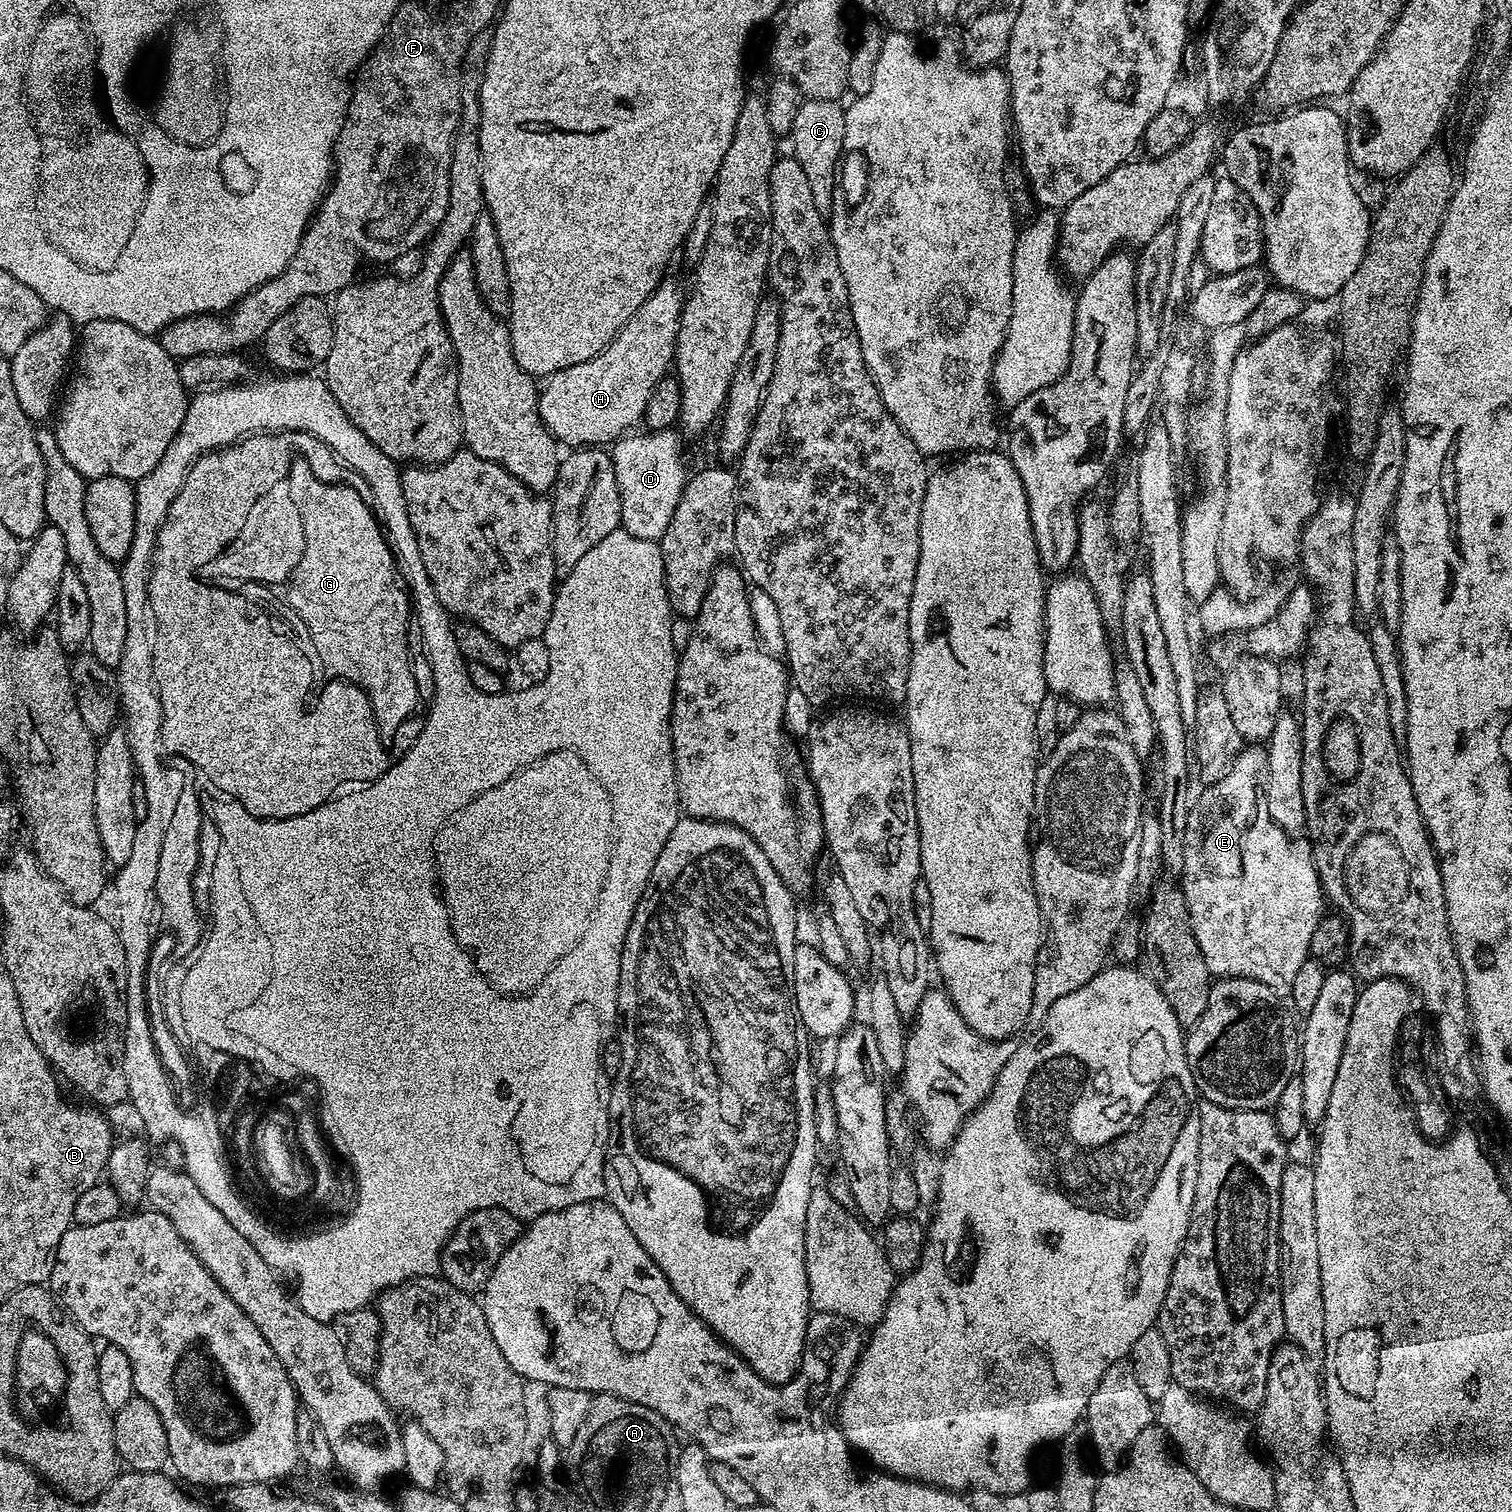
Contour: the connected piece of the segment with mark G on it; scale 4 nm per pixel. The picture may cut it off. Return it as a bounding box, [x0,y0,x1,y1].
[287,459,420,738]

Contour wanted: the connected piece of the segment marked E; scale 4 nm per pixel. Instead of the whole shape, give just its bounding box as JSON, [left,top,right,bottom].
[1182,746,1326,994]

